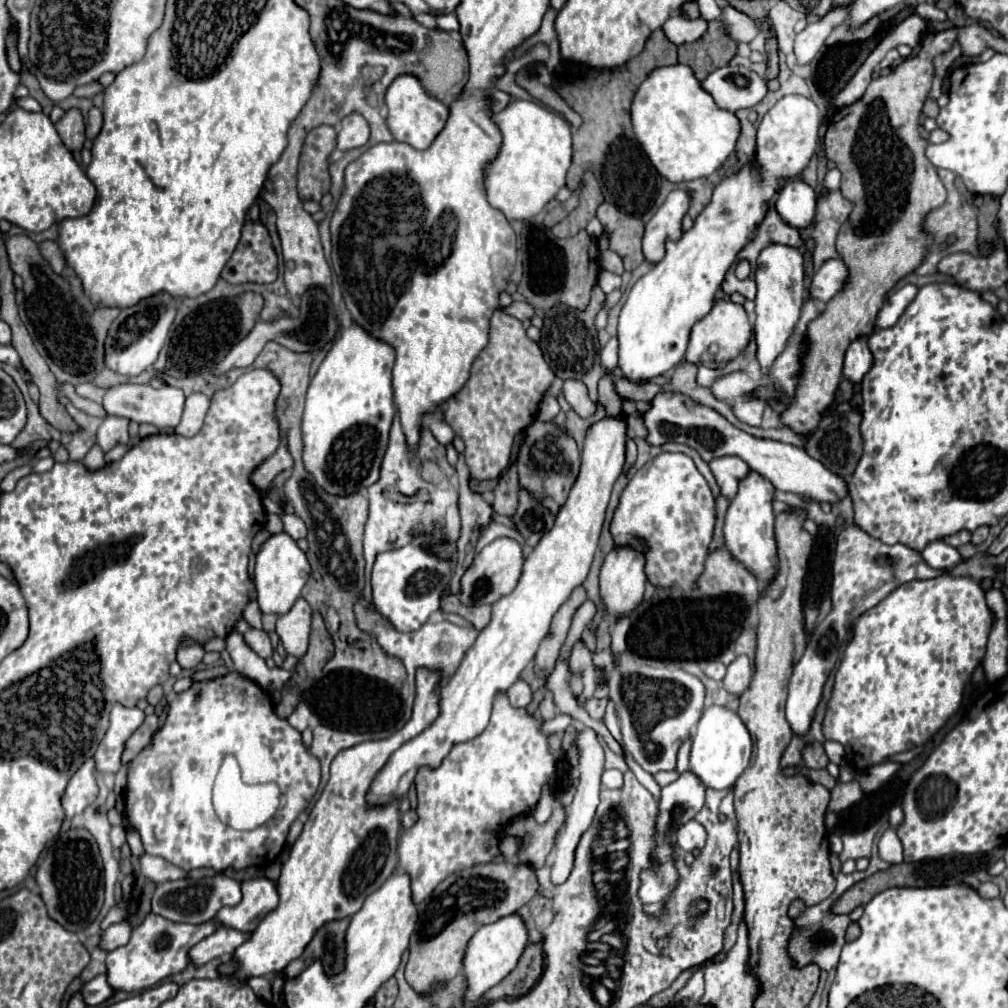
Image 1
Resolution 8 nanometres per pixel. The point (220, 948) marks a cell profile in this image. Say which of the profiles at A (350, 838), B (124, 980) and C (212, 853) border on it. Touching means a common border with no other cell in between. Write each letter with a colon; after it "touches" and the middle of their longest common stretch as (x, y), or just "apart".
A: touches (237, 946)
B: touches (197, 942)
C: apart

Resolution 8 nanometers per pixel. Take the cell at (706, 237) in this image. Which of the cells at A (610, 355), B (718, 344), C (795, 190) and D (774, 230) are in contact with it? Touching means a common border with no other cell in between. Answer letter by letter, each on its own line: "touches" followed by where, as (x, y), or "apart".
A: touches (617, 352)
B: touches (693, 326)
C: touches (781, 183)
D: touches (752, 231)

